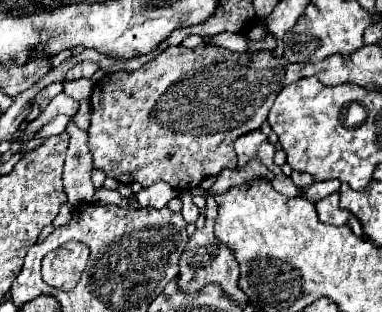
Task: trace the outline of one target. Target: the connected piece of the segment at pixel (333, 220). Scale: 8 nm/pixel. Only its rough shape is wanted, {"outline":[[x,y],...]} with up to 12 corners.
{"outline":[[332,193],[314,203],[322,223],[346,225],[350,211],[340,209]]}

